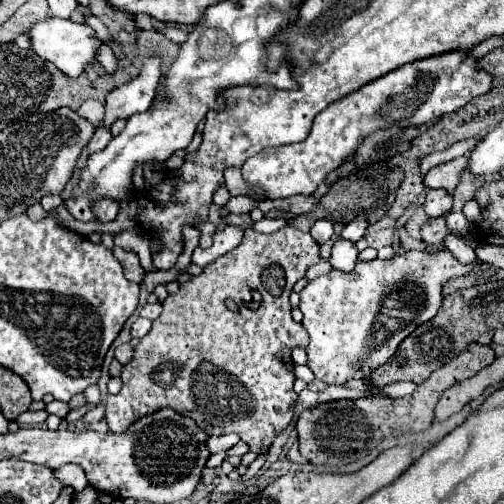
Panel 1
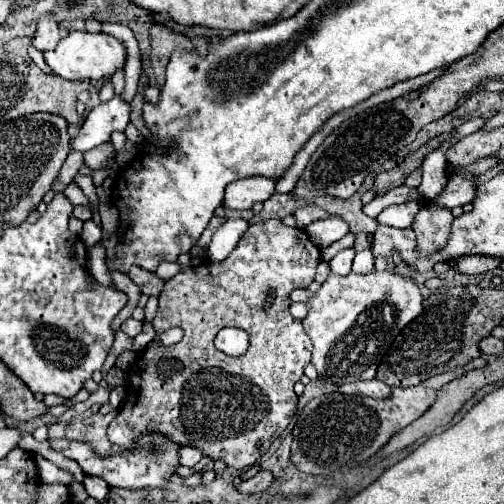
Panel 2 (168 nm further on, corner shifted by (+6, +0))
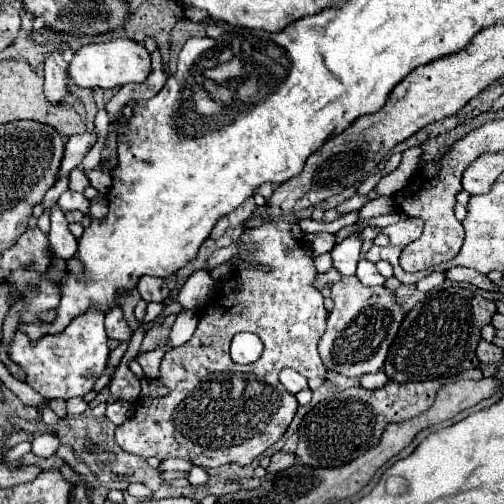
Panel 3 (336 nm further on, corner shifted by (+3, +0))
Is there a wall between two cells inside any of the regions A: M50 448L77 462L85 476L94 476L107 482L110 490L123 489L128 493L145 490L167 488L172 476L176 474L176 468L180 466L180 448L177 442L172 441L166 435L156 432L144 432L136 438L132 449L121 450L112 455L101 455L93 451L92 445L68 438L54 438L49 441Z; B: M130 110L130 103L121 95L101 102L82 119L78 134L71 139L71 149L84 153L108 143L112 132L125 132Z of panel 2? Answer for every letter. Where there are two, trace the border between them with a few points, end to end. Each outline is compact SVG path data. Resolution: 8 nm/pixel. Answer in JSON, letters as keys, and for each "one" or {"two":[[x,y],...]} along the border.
{"A":"one","B":"one"}

